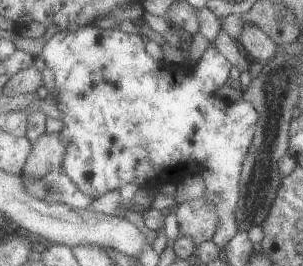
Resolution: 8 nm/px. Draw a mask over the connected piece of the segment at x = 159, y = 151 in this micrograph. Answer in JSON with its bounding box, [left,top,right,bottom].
[47,25,262,249]

